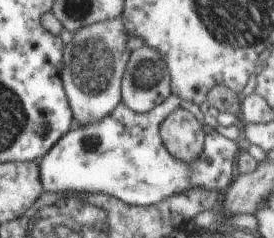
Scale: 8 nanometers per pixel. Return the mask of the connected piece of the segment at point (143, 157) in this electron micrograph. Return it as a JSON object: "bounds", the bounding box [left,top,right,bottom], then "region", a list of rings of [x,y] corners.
{"bounds":[39,94,243,208],"region":[[[172,94],[153,111],[138,113],[121,103],[101,122],[77,125],[39,160],[43,188],[59,195],[64,192],[103,193],[139,208],[186,193],[193,187],[227,192],[236,177],[234,162],[243,142],[232,141],[231,136],[223,136],[219,128],[213,129],[202,122],[206,138],[201,159],[185,162],[175,158],[162,140],[161,124],[169,111],[177,106],[199,113],[200,104],[189,103]]]}

